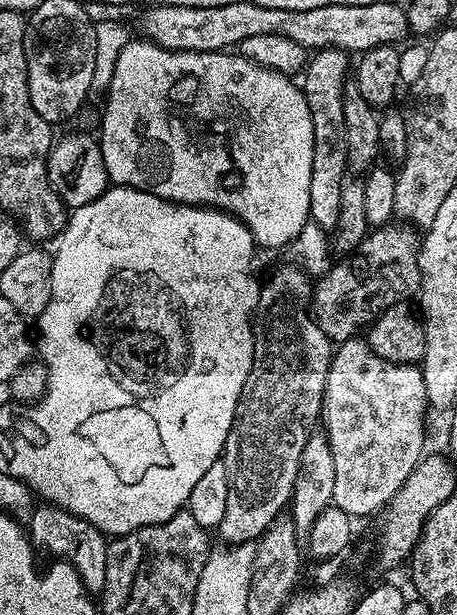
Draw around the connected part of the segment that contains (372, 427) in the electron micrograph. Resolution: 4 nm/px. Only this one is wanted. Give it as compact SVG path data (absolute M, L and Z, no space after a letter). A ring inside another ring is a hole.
M356 336L338 343L332 353L321 418L322 425L327 425L325 433L331 444L336 473L333 502L352 516L371 514L375 509L382 509L415 471L424 453L423 416L429 410L422 369L418 365L410 366L407 362L390 362L361 339Z

